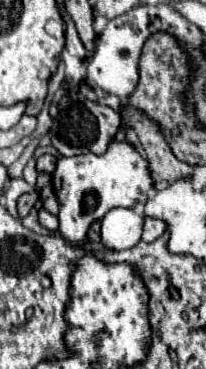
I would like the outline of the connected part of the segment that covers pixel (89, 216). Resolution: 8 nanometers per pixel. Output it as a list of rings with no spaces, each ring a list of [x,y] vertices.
[[[111,140],[107,152],[101,156],[87,152],[81,156],[57,158],[51,186],[59,202],[59,232],[71,244],[79,246],[85,240],[89,226],[95,220],[101,220],[111,208],[135,208],[137,204],[145,204],[149,192],[153,190],[153,178],[149,160],[135,146],[125,140]]]

